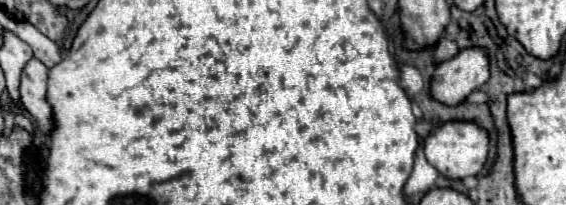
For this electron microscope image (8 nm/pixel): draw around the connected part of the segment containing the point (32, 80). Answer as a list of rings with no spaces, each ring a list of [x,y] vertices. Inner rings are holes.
[[[31,58],[21,72],[21,84],[19,84],[21,102],[25,110],[37,118],[43,134],[47,134],[53,128],[53,112],[49,102],[45,100],[47,72],[49,68],[43,62],[39,62],[37,58]]]

